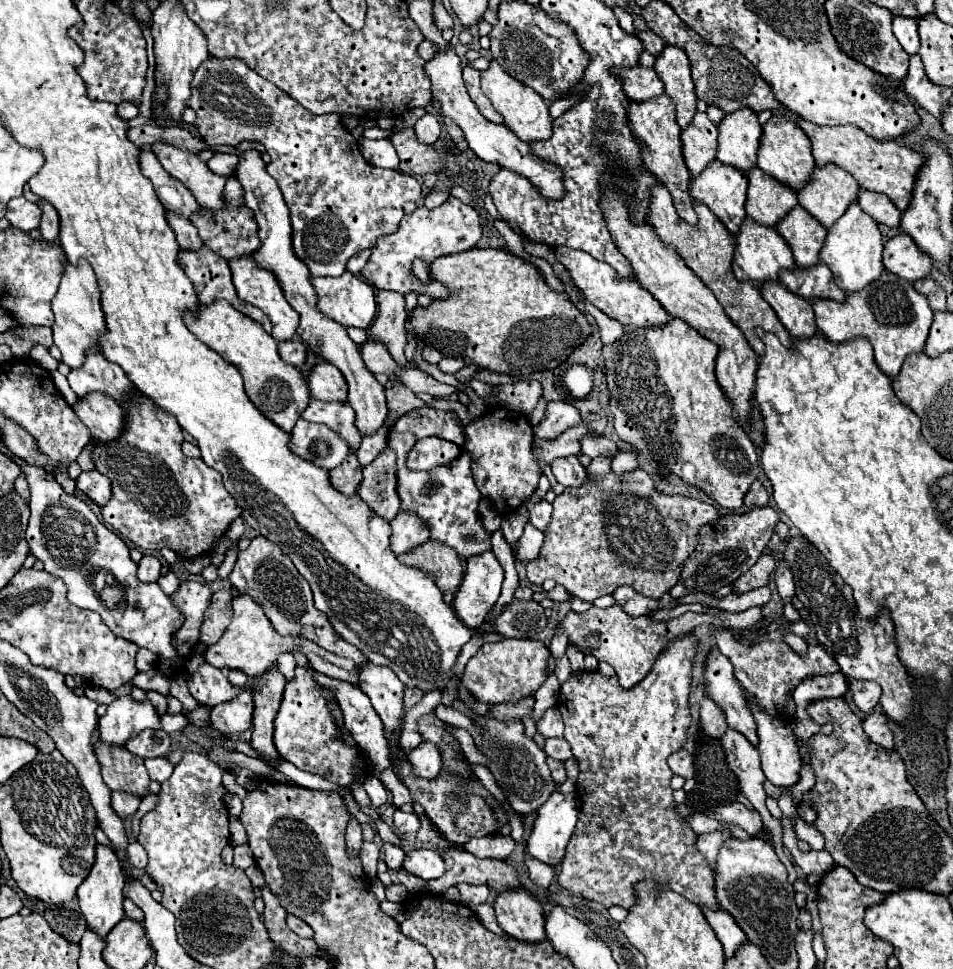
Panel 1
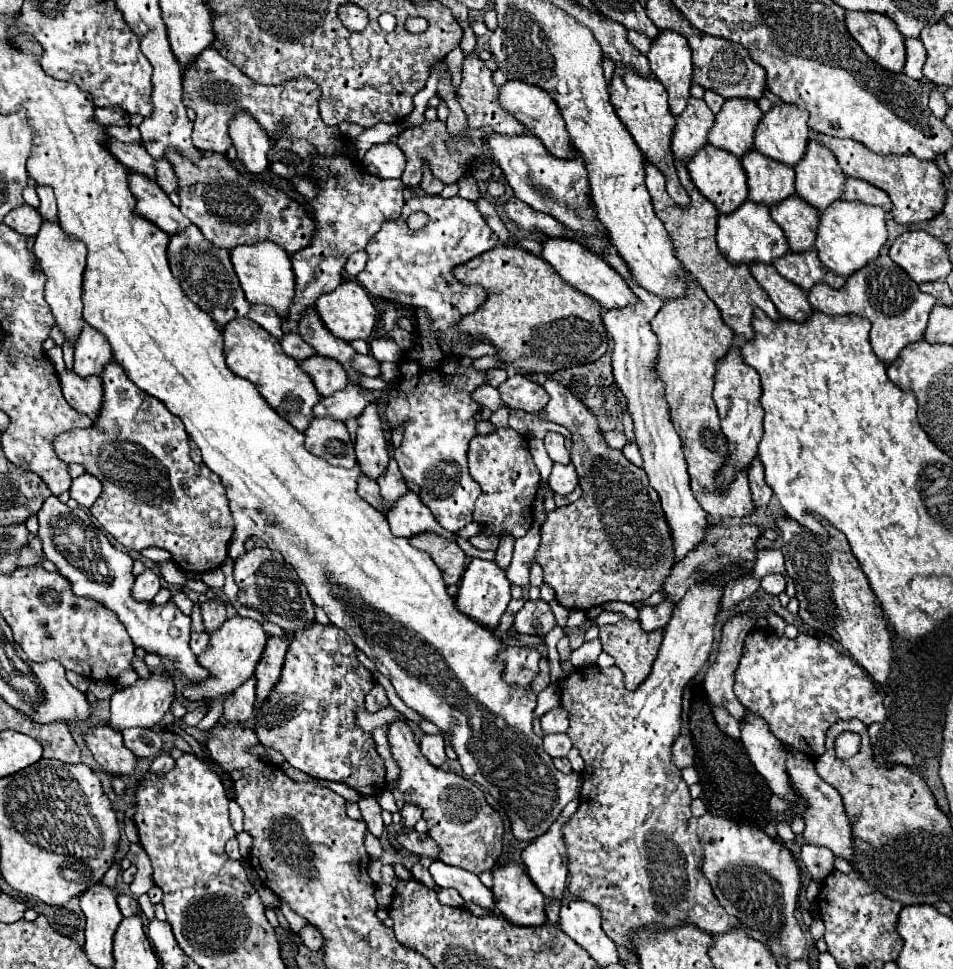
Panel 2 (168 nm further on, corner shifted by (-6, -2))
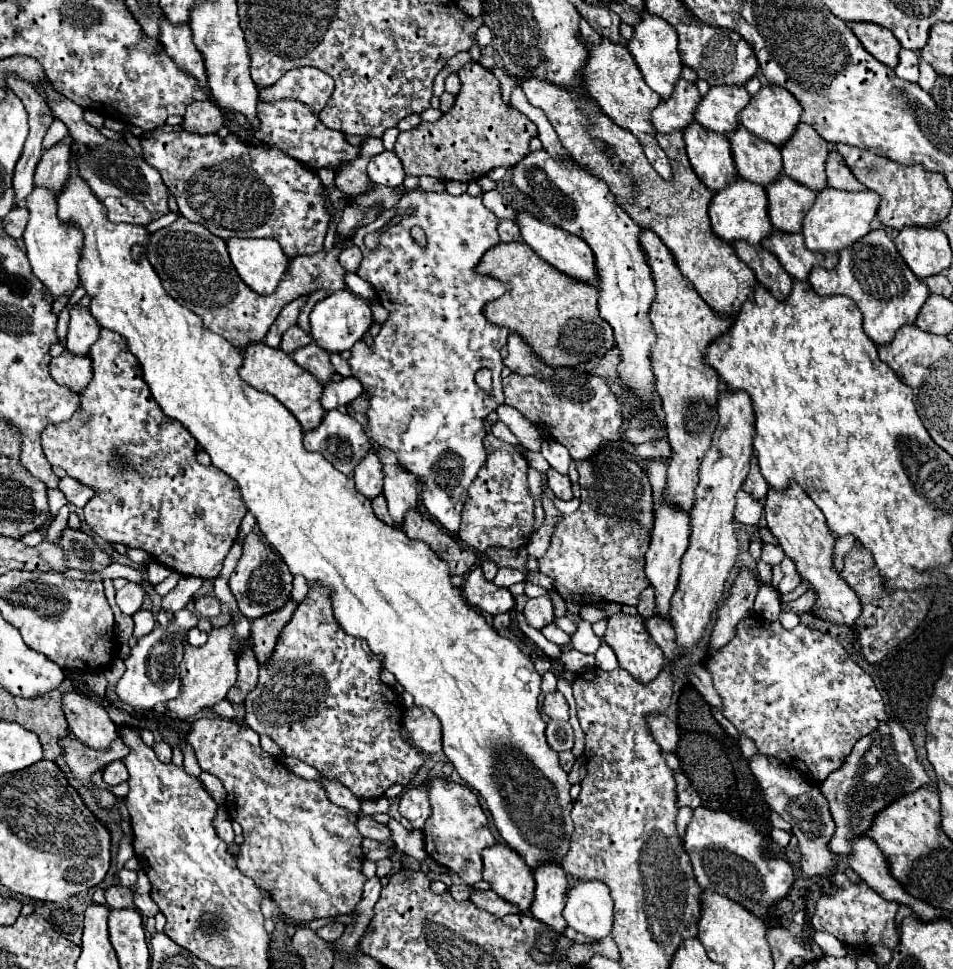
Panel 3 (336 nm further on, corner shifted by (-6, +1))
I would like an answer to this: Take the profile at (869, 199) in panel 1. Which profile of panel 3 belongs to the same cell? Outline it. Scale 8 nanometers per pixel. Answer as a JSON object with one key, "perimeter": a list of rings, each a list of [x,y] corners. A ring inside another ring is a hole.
{"perimeter":[[[831,149],[827,159],[827,179],[829,179],[829,187],[833,189],[865,191],[865,185],[853,177],[853,173],[847,169],[847,165],[843,163],[841,155],[835,149]]]}

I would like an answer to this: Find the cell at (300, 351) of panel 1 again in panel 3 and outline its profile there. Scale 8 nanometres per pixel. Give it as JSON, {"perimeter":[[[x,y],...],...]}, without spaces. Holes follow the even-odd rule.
{"perimeter":[[[291,327],[291,329],[285,331],[285,335],[283,335],[281,349],[283,349],[285,353],[291,353],[291,351],[295,351],[295,349],[299,349],[299,347],[309,345],[311,341],[313,341],[311,335],[307,335],[303,329],[299,329],[299,327]]]}

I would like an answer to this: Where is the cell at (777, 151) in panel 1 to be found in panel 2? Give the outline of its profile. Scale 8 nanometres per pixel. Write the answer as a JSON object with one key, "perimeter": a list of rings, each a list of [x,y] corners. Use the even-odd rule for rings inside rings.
{"perimeter":[[[773,104],[757,124],[755,150],[787,166],[795,166],[807,148],[807,118],[807,112],[793,104]]]}

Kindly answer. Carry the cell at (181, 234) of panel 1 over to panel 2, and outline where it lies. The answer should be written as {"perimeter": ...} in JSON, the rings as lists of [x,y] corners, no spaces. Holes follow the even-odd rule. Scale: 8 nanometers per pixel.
{"perimeter":[[[131,172],[129,188],[137,198],[137,206],[133,208],[133,214],[145,216],[149,222],[157,224],[167,234],[175,234],[191,224],[189,218],[185,218],[181,210],[173,206],[169,196],[157,186],[155,180],[145,178],[139,172]]]}

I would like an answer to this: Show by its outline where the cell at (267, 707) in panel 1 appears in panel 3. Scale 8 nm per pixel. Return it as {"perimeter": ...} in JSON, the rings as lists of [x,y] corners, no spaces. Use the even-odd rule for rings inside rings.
{"perimeter":[[[289,603],[289,607],[281,607],[281,611],[273,611],[273,615],[265,615],[253,621],[251,639],[253,639],[253,653],[259,663],[267,663],[269,657],[273,655],[277,637],[283,631],[283,627],[289,623],[293,609],[295,603]]]}

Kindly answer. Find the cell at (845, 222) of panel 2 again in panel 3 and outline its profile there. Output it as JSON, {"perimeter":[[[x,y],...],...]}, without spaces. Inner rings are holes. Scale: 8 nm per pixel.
{"perimeter":[[[827,187],[821,191],[815,199],[815,205],[807,211],[803,219],[803,237],[805,245],[813,253],[835,253],[839,255],[843,249],[851,247],[859,239],[863,239],[867,233],[873,231],[871,223],[877,217],[879,209],[879,195],[873,191],[859,191],[859,193],[847,193],[839,189]]]}

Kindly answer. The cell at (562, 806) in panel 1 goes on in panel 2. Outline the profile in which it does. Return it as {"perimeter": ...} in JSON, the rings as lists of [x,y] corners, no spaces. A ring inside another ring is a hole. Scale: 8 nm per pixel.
{"perimeter":[[[571,800],[565,806],[561,818],[549,828],[549,832],[533,840],[523,850],[523,864],[527,868],[527,874],[545,896],[545,902],[563,898],[567,884],[567,856],[565,844],[561,840],[561,826],[573,816],[577,806],[579,802]]]}

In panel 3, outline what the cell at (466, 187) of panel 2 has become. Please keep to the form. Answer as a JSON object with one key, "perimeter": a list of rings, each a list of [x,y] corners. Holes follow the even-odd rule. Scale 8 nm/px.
{"perimeter":[[[487,191],[487,193],[483,193],[483,205],[489,211],[493,211],[499,219],[517,221],[517,213],[503,201],[503,197],[499,195],[499,191]]]}

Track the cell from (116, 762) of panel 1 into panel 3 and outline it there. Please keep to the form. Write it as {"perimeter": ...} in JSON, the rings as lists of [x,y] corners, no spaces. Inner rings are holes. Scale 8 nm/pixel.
{"perimeter":[[[67,693],[63,695],[63,707],[71,733],[91,749],[109,749],[119,735],[117,725],[95,701],[81,697],[79,693]]]}

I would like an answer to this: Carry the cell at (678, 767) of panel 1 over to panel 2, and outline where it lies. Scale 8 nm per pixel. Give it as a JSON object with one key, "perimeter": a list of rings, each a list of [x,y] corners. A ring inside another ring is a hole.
{"perimeter":[[[679,736],[677,742],[673,742],[673,764],[677,768],[693,766],[693,744],[689,736]]]}

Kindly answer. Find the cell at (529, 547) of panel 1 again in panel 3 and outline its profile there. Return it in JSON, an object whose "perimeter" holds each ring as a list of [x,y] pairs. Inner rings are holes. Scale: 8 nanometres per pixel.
{"perimeter":[[[499,569],[493,581],[499,583],[501,587],[511,587],[511,585],[515,585],[515,583],[525,581],[525,575],[523,575],[521,571],[517,571],[517,569]]]}

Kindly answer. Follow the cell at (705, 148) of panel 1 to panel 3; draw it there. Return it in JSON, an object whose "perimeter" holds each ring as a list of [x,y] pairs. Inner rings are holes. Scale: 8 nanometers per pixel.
{"perimeter":[[[681,79],[673,91],[673,99],[661,101],[659,107],[653,111],[653,127],[657,133],[673,133],[673,131],[685,131],[695,121],[697,103],[701,101],[701,95],[695,87],[695,83],[689,83]]]}

